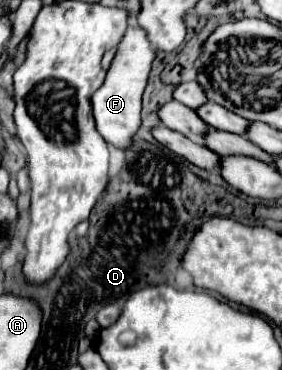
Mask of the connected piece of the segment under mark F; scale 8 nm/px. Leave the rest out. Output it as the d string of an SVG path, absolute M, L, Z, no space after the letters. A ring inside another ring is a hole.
M128 28L118 46L116 58L112 60L112 66L108 68L104 84L92 96L96 130L108 144L116 146L118 150L130 150L132 140L140 128L140 122L142 122L140 120L140 98L142 98L144 86L146 86L154 56L156 56L156 52L150 46L144 30Z

